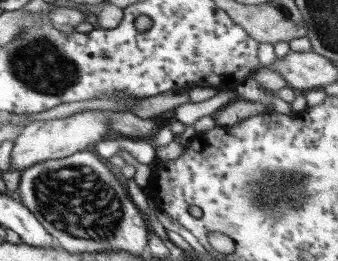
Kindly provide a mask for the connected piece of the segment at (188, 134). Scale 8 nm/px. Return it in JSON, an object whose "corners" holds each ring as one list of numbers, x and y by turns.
{"corners":[[233,89,233,91,230,91,229,93,226,93,225,91,217,92,217,94,209,100,186,103,174,109,175,118,177,118,179,122,186,124,185,131,178,134,179,139,177,141,179,144,183,147,188,145,191,137,196,133,193,125,194,122,197,122,197,120,207,115,214,116,218,110,235,100,244,99,236,92,236,89]]}

